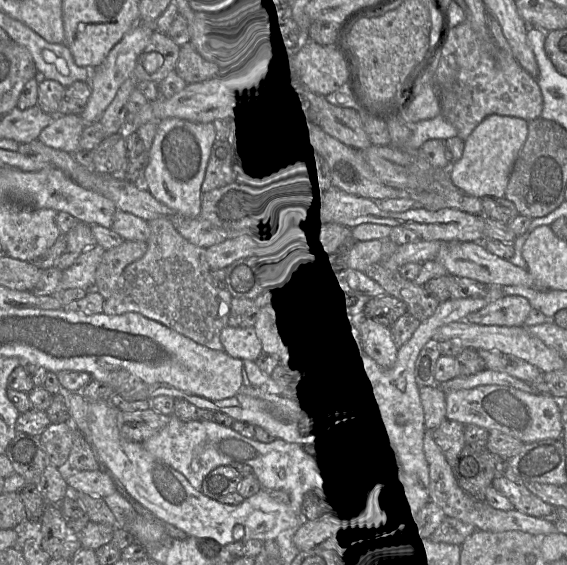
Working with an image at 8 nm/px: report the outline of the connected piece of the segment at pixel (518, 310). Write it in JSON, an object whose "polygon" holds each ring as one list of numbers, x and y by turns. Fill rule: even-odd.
{"polygon":[[504,295,470,313,465,321,487,326,522,326,531,310,532,306,526,298]]}

